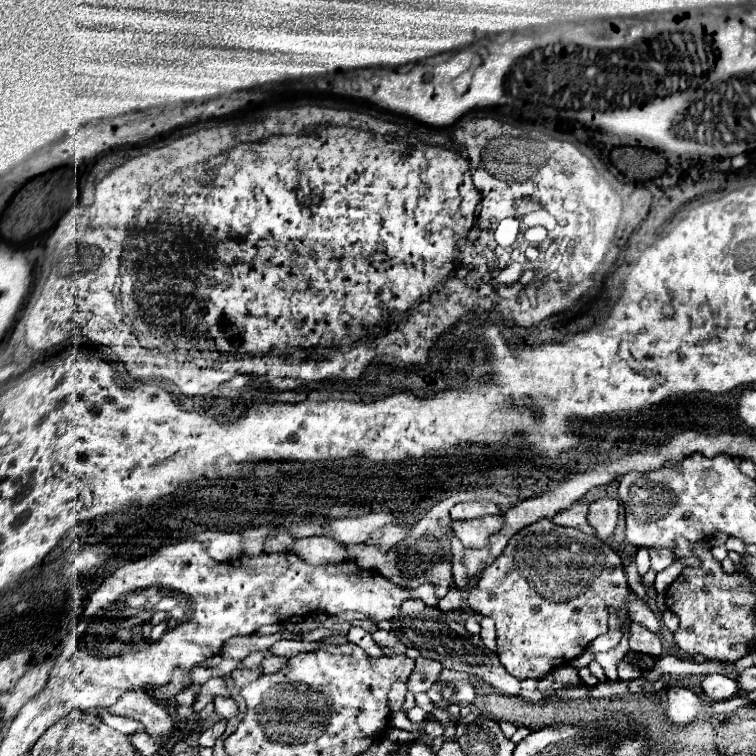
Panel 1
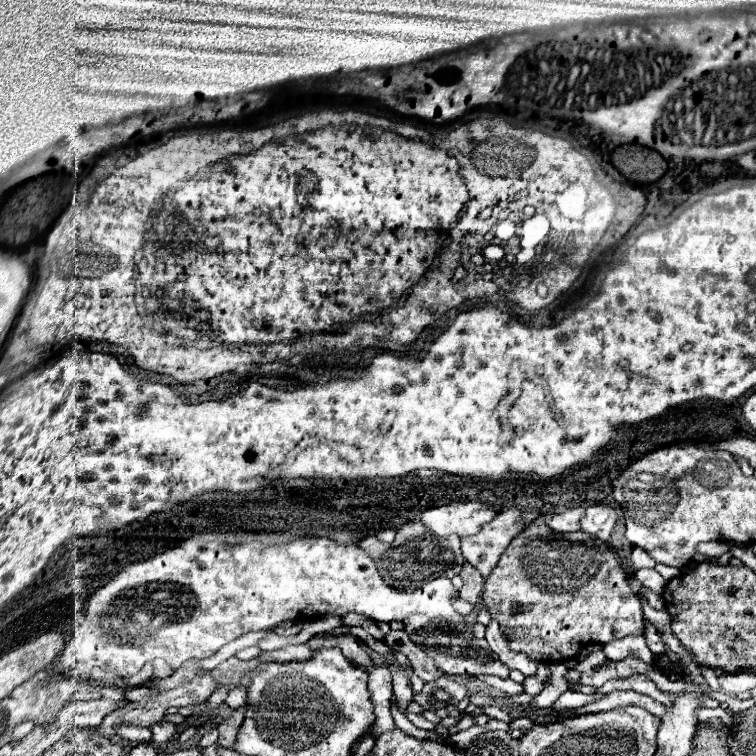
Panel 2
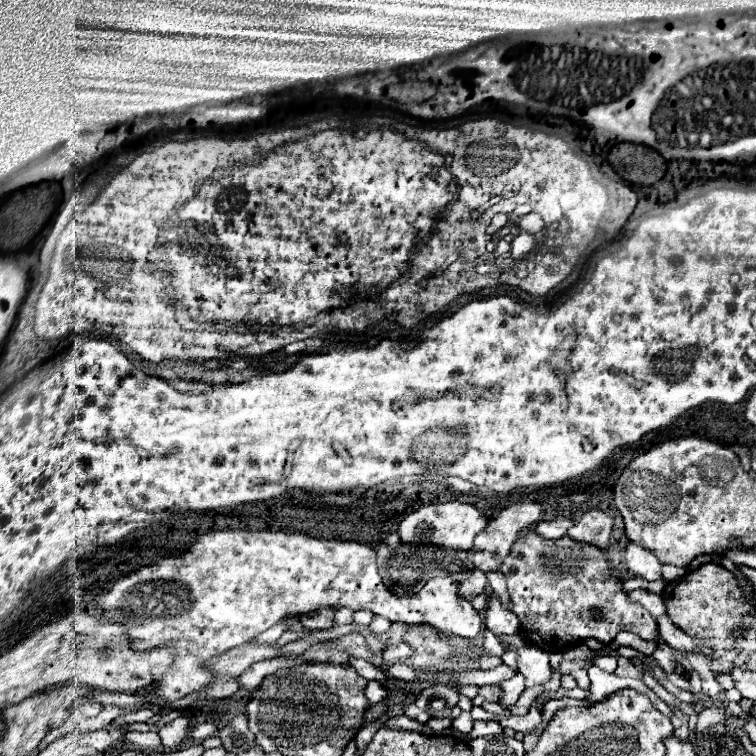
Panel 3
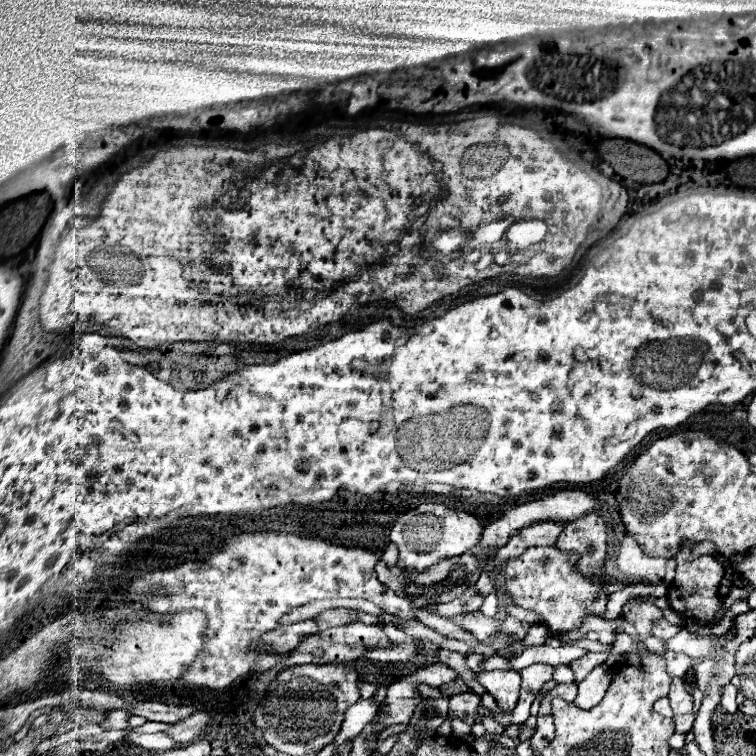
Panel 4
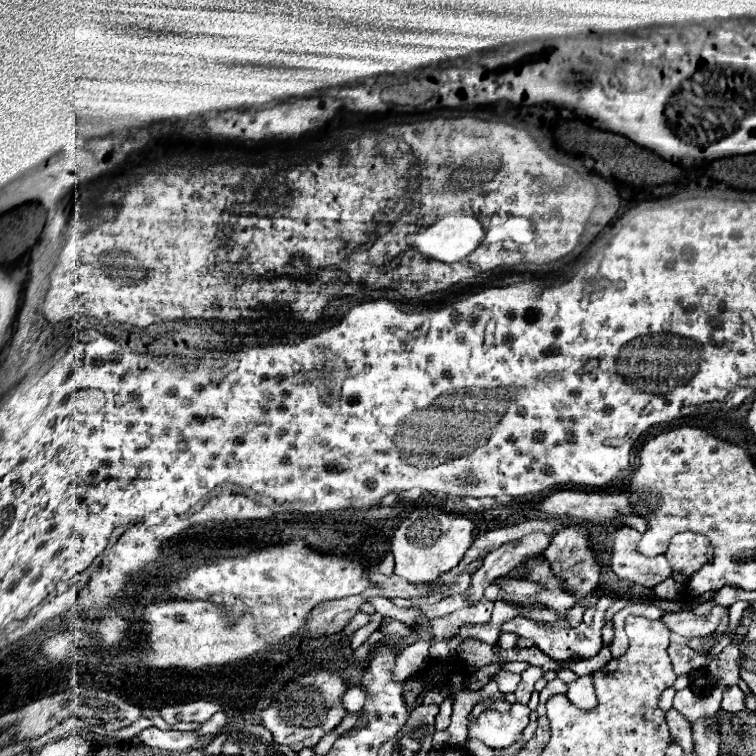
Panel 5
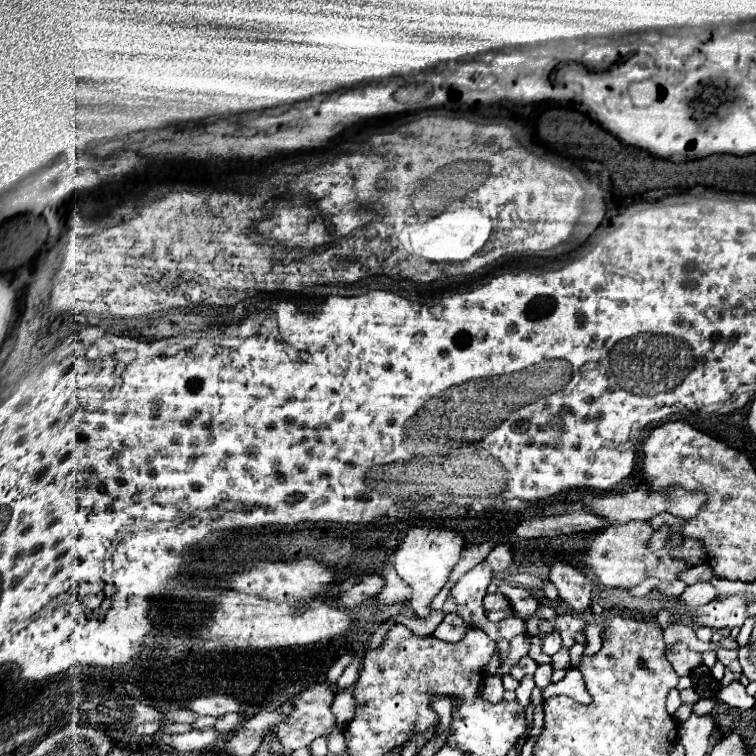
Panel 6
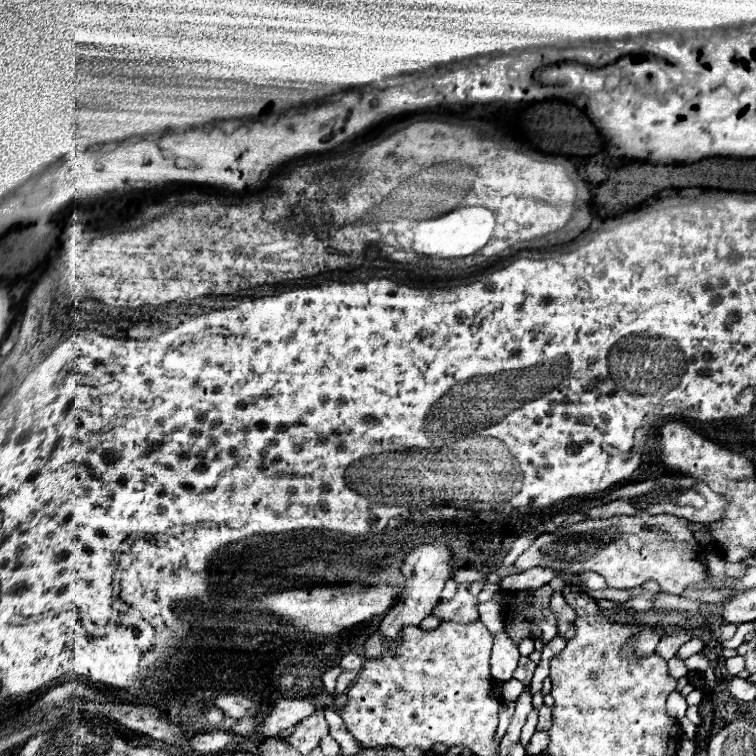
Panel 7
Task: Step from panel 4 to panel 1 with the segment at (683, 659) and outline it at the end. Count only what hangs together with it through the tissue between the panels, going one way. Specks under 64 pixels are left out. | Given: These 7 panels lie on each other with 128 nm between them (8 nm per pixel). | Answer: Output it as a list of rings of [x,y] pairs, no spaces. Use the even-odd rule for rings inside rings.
[[[636,622],[630,624],[628,644],[630,644],[630,650],[634,650],[634,652],[642,652],[642,654],[650,654],[650,656],[662,654],[662,644],[660,644],[658,634],[650,632],[648,628],[644,628],[642,624],[636,624]]]

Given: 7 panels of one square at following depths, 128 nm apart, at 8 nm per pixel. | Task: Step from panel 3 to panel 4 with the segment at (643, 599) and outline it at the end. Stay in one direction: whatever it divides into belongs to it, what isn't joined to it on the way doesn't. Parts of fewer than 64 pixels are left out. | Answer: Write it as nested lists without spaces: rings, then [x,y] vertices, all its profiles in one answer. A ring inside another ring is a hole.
[[[630,598],[622,608],[622,616],[626,622],[632,622],[638,638],[648,638],[652,636],[654,618],[662,618],[662,610],[658,610],[652,602],[640,602],[636,598]]]

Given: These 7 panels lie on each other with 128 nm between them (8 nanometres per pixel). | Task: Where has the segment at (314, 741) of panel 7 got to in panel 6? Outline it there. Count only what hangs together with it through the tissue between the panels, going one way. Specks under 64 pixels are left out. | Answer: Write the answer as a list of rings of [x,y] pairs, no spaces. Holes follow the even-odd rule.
[[[314,684],[308,690],[300,692],[296,698],[292,698],[290,702],[282,704],[284,714],[288,714],[288,722],[278,724],[274,728],[274,734],[278,736],[280,744],[286,750],[298,750],[302,746],[308,746],[318,736],[328,736],[336,726],[332,714],[332,698],[334,698],[334,690],[328,684]]]

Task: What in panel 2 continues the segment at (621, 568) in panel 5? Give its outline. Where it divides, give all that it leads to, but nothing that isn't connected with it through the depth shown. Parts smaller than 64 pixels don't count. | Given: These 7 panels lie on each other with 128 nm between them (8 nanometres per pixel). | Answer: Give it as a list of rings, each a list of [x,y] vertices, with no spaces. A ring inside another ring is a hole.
[[[634,548],[632,554],[630,554],[630,560],[632,560],[632,566],[636,570],[640,570],[640,568],[654,568],[656,566],[652,556],[648,556],[648,552],[644,552],[642,548]]]

